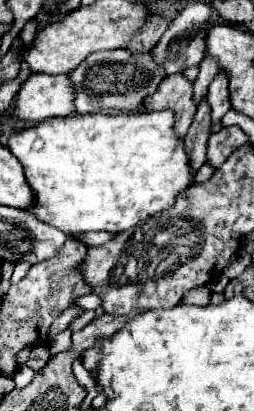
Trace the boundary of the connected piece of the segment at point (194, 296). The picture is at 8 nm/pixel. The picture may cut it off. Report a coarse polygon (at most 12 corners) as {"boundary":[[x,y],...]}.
{"boundary":[[197,287],[185,293],[181,305],[207,305],[209,287]]}

